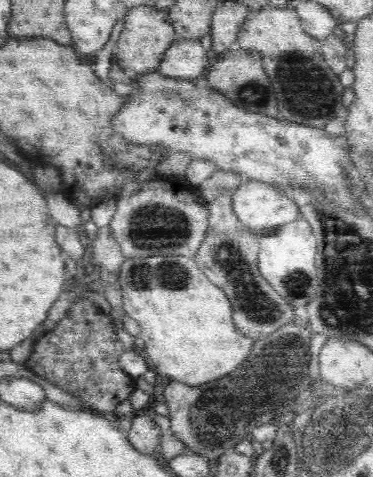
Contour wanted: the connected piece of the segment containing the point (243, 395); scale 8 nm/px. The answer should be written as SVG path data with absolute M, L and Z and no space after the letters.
M295 322L294 325L286 325L280 332L258 341L248 355L244 367L230 372L227 376L199 386L189 386L176 379L168 380L163 391L169 410L167 417L171 419L172 433L186 444L186 453L198 454L208 458L208 461L215 461L222 454L234 451L235 445L246 439L253 429L274 421L276 417L284 417L287 408L308 386L312 337L313 334L301 322Z

